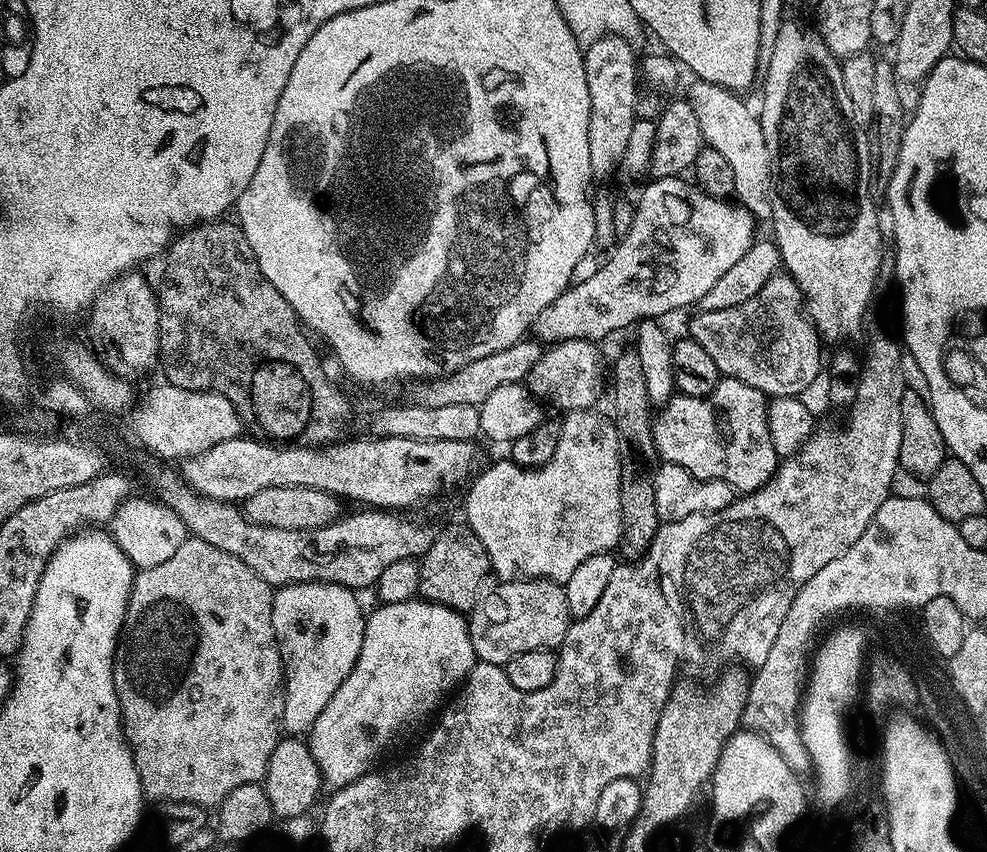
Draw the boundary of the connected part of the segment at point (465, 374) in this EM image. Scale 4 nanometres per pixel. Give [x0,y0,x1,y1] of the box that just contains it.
[414,338,541,406]

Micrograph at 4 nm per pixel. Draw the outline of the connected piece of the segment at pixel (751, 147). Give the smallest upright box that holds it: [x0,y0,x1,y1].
[686,80,774,222]

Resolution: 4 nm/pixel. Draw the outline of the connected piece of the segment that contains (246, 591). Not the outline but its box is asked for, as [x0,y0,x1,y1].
[114,538,284,809]

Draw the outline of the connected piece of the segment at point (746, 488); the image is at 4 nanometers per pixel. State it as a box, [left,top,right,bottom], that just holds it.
[652,376,778,494]

